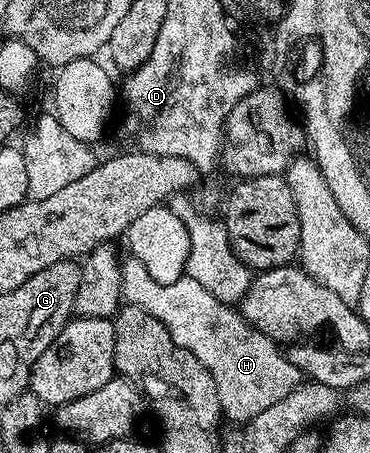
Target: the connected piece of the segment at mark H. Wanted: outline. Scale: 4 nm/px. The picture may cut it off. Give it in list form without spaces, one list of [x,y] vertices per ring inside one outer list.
[[[124,256],[122,263],[123,301],[149,311],[153,319],[165,323],[177,347],[185,347],[201,359],[209,375],[213,375],[219,407],[226,420],[228,417],[235,421],[231,423],[246,423],[254,414],[285,399],[285,395],[300,385],[301,374],[297,367],[293,367],[280,342],[254,329],[238,308],[209,295],[197,279],[185,275],[177,279],[177,283],[157,283],[157,279],[145,271],[145,266],[136,257]]]

